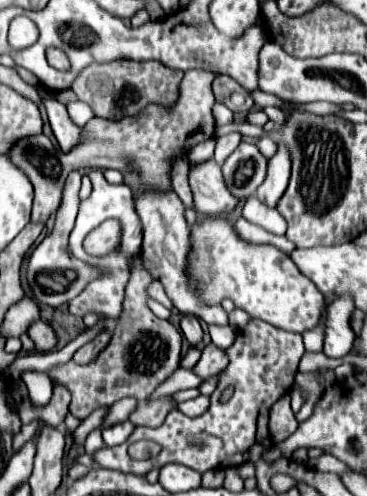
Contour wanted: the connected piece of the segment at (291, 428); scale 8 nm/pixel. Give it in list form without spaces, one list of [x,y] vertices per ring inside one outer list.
[[[285,394],[281,400],[277,400],[271,408],[271,418],[269,418],[269,432],[273,442],[283,442],[297,430],[299,422],[295,420],[295,414],[289,404],[289,394]]]

